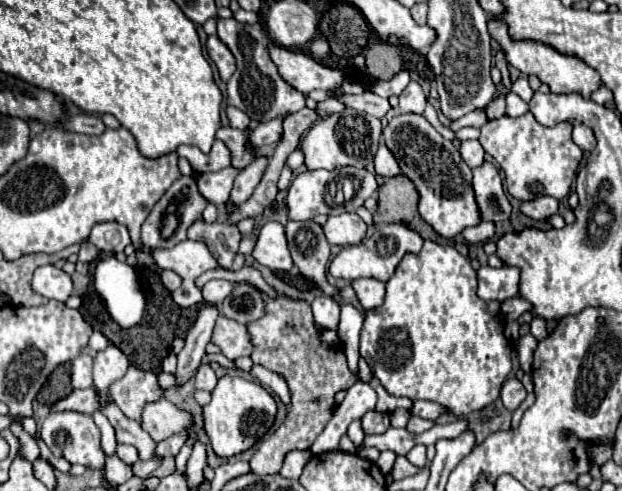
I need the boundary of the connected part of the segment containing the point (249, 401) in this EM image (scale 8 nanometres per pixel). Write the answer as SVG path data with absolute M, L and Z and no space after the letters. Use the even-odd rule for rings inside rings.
M224 375L218 379L212 399L204 405L204 431L210 437L210 445L218 457L232 457L250 449L258 437L262 437L268 427L274 423L276 401L272 395L254 381L248 381L238 375Z

